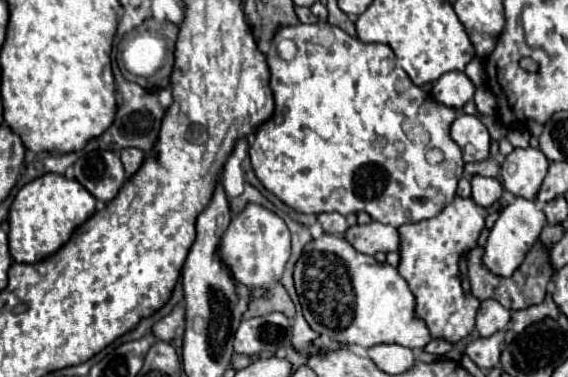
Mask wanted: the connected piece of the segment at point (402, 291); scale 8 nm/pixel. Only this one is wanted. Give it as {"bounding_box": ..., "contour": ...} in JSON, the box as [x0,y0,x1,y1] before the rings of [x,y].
{"bounding_box":[295,234,431,350],"contour":[[[323,234],[317,240],[311,240],[295,264],[295,290],[303,306],[303,316],[311,330],[319,336],[327,336],[337,344],[359,344],[371,348],[375,344],[401,344],[411,350],[421,350],[431,340],[427,324],[415,314],[415,296],[407,286],[407,280],[401,278],[395,266],[387,262],[377,262],[373,256],[353,250],[345,238]]]}

